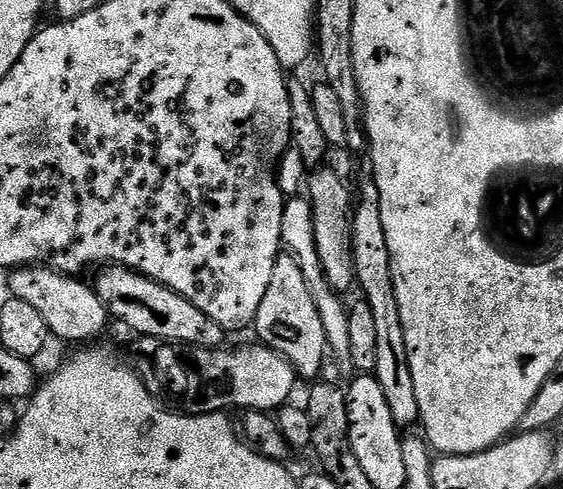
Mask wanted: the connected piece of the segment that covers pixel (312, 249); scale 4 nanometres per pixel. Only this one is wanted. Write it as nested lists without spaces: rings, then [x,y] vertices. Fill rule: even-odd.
[[[291,198],[283,205],[282,216],[282,238],[284,247],[295,257],[301,266],[302,274],[309,283],[310,294],[313,295],[319,316],[321,316],[322,326],[325,327],[326,342],[328,347],[326,361],[322,364],[320,372],[320,381],[327,385],[337,385],[342,387],[348,383],[355,375],[356,370],[350,357],[350,337],[349,320],[347,308],[341,304],[342,300],[331,287],[328,280],[321,270],[321,260],[317,255],[316,238],[313,235],[313,212],[311,210],[311,201],[307,198]]]

